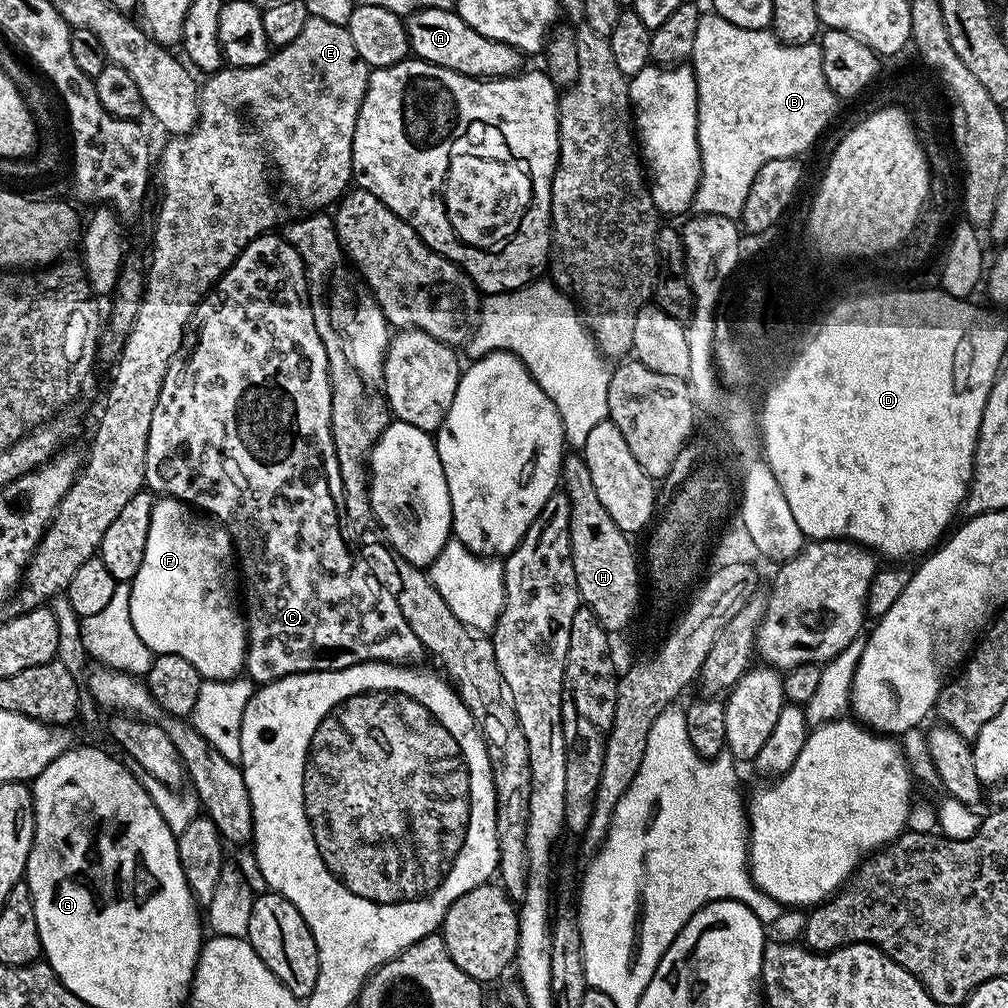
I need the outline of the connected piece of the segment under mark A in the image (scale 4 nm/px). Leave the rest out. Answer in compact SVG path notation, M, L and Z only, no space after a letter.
M421 8L407 17L408 42L411 55L415 59L436 64L449 73L461 72L464 75L461 77L464 78L503 78L513 75L521 67L519 64L522 56L517 49L478 34L466 21L460 24L462 17L452 20L452 14L444 16L446 11Z

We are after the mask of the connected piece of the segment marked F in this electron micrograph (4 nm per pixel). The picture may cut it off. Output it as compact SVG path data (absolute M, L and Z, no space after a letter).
M161 495L152 506L142 566L138 566L138 574L130 581L130 622L134 622L141 645L152 654L178 654L178 658L186 658L204 680L237 679L246 668L248 630L232 572L234 576L234 549L228 529L205 518L183 500Z

